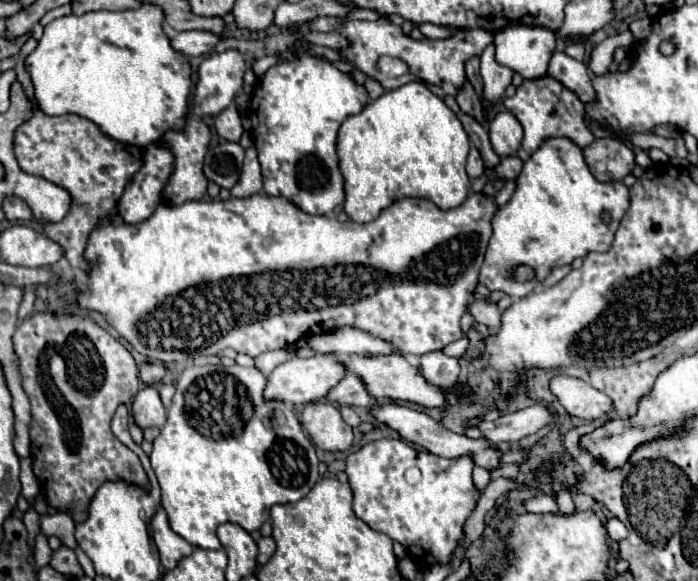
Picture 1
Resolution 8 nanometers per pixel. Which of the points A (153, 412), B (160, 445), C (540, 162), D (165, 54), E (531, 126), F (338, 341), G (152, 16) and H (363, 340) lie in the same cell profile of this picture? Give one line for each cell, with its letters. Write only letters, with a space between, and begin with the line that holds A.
A
B
C
D G
E
F H

